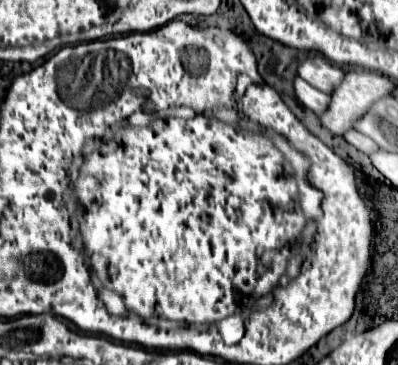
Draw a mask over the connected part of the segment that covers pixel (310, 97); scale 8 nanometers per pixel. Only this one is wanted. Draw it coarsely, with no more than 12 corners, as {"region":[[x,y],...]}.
{"region":[[294,80],[300,102],[318,116],[328,108],[330,96]]}

